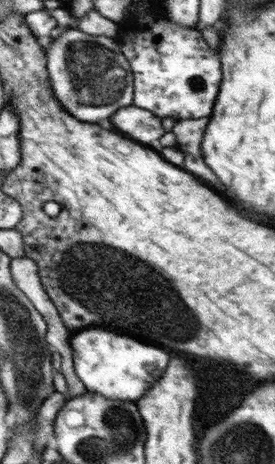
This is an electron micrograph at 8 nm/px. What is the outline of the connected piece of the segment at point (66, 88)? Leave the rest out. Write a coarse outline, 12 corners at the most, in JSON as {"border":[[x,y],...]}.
{"border":[[68,27],[45,42],[51,90],[84,122],[133,104],[117,37]]}

